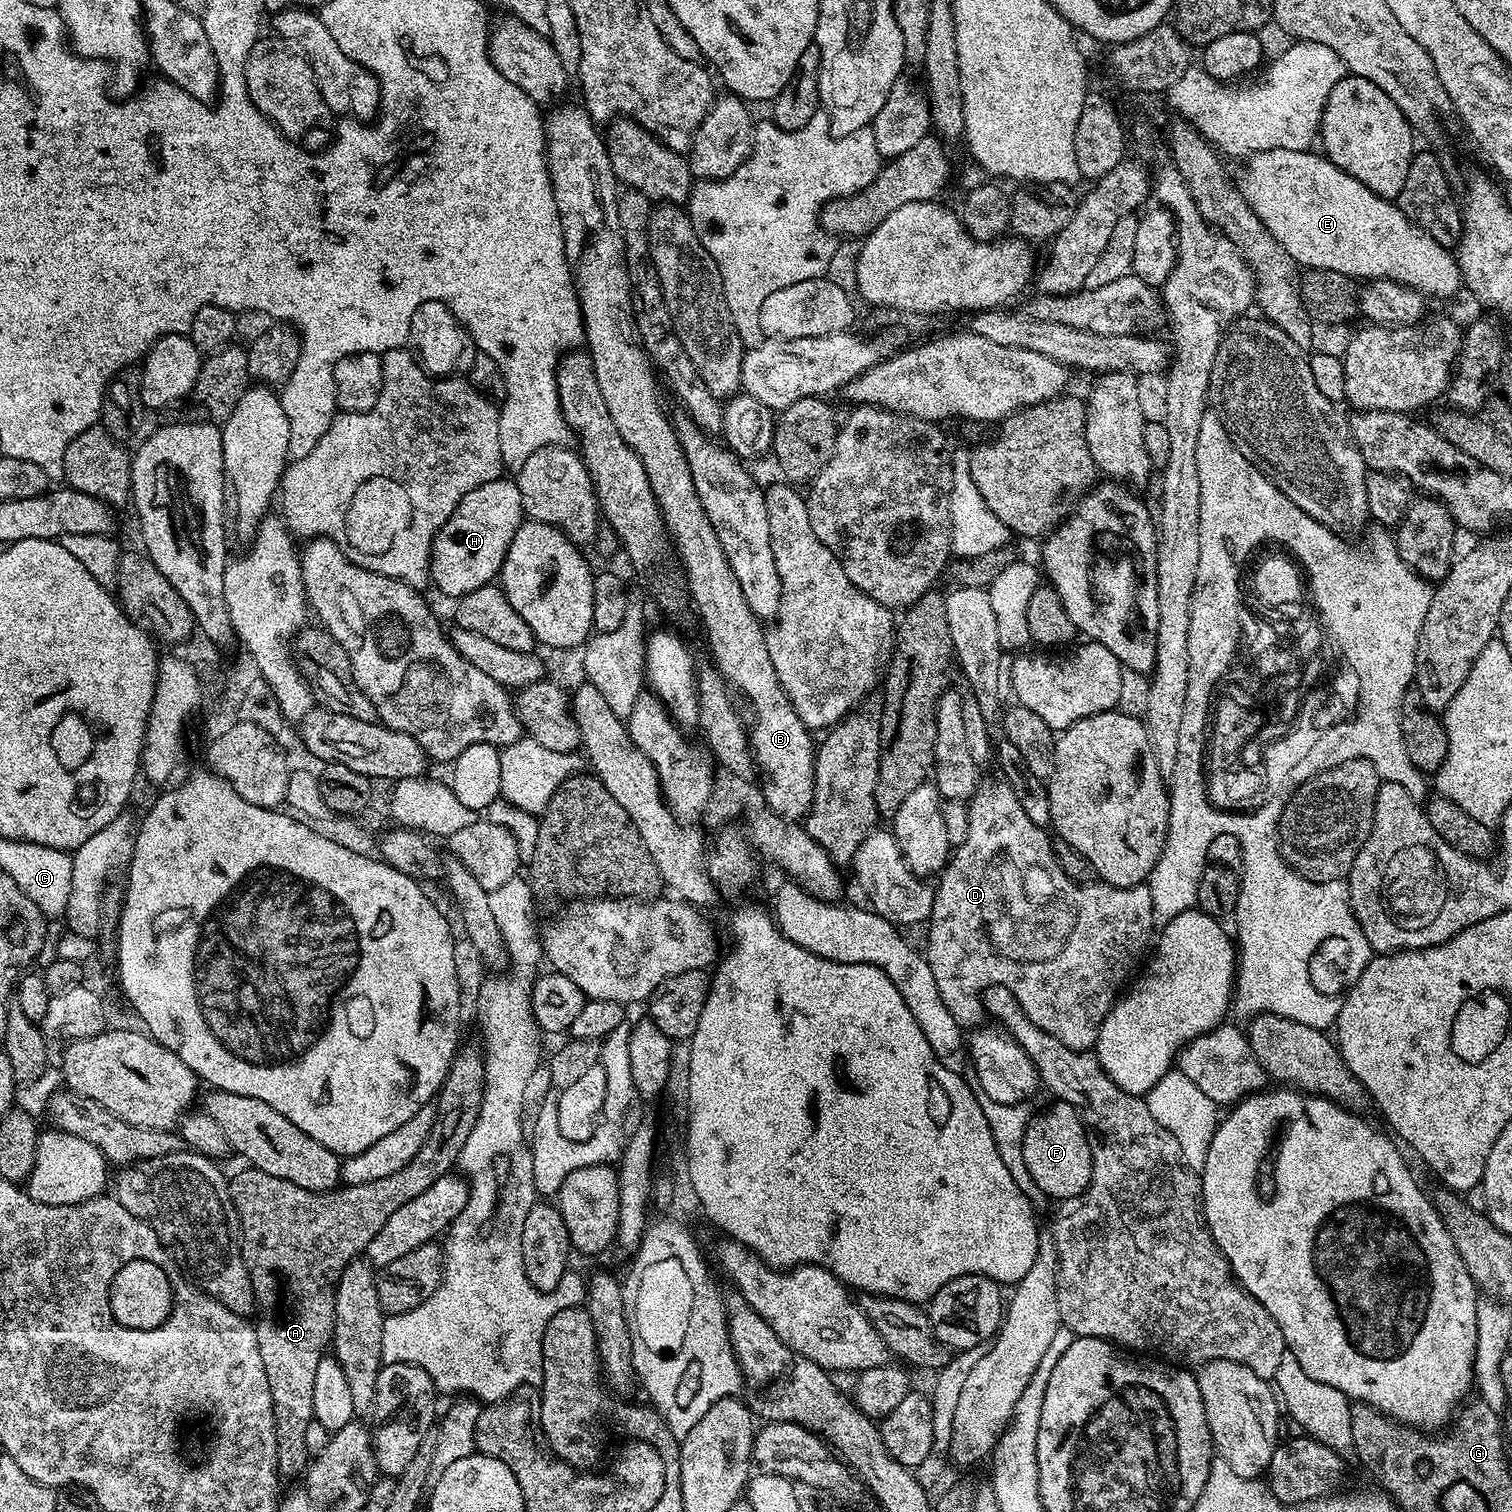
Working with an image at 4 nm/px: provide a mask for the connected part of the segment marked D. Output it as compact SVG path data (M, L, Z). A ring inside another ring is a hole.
M1003 778L992 780L989 784L988 781L981 783L972 799L967 801L967 806L970 830L966 830L966 842L955 845L954 851L949 855L948 863L944 866L944 871L939 873L940 885L938 883L935 885L934 906L930 918L926 921L926 929L928 928L926 959L930 966L930 974L934 974L934 982L938 982L938 994L942 994L942 1002L946 1002L946 1010L950 1010L950 1014L954 1014L961 1029L975 1029L983 1021L980 1019L985 1019L986 1016L982 999L984 991L995 984L1006 986L1006 990L1010 990L1014 994L1014 998L1018 998L1026 1018L1030 1018L1030 1022L1034 1022L1034 1026L1046 1030L1046 1034L1058 1038L1071 1048L1095 1049L1098 1030L1102 1026L1106 1014L1116 1003L1122 989L1129 983L1130 977L1133 975L1132 967L1139 962L1140 955L1144 951L1146 951L1145 953L1149 951L1150 941L1154 936L1154 898L1150 896L1147 883L1135 884L1133 888L1115 888L1113 884L1103 882L1076 884L1066 876L1062 866L1059 865L1059 858L1055 856L1052 849L1053 837L1047 836L1041 825L1030 822L1026 810L1022 810L1022 802L1018 802L1018 794L1014 794L1008 781Z

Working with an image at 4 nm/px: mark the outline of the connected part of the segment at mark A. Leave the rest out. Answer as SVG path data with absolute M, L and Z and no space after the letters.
M466 1044L452 1059L448 1076L439 1090L434 1104L437 1118L430 1126L426 1142L422 1142L422 1150L418 1150L418 1154L414 1154L412 1161L402 1166L402 1170L386 1174L386 1178L378 1178L378 1182L350 1184L330 1192L311 1192L302 1186L294 1186L294 1182L286 1182L286 1178L274 1178L251 1166L228 1180L228 1193L240 1223L240 1253L256 1296L258 1312L264 1315L260 1321L255 1321L254 1327L258 1354L262 1354L262 1366L266 1366L266 1378L270 1382L270 1398L274 1402L276 1470L281 1477L296 1476L299 1472L301 1475L310 1463L306 1450L306 1426L310 1426L314 1414L314 1373L332 1343L336 1321L336 1283L344 1265L367 1250L370 1238L386 1226L386 1218L390 1218L390 1214L418 1198L418 1194L430 1190L438 1178L449 1175L457 1167L459 1154L478 1117L483 1094L484 1053L477 1045L475 1048Z

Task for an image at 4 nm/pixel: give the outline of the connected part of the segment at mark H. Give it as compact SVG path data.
M501 478L470 490L434 538L431 583L436 583L437 590L451 598L465 596L493 583L500 575L506 550L525 519L522 494L515 479Z

